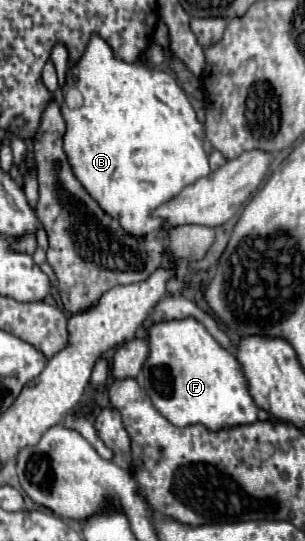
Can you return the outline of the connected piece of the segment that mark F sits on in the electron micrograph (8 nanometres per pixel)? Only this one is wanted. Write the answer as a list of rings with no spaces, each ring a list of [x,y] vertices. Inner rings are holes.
[[[184,318],[184,320],[160,322],[160,324],[154,324],[148,330],[148,334],[150,334],[150,338],[148,338],[150,356],[140,374],[140,384],[152,398],[152,404],[156,406],[156,410],[160,410],[160,414],[164,414],[174,426],[202,424],[206,430],[218,432],[224,428],[256,422],[258,408],[250,396],[248,382],[246,382],[240,362],[236,360],[236,356],[232,352],[222,348],[198,320]]]

